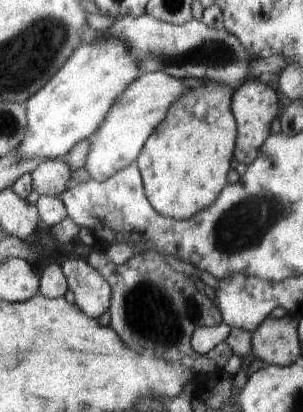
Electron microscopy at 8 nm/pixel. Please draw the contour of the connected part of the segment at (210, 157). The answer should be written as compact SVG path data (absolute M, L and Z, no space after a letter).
M209 82L206 87L188 88L168 107L166 117L146 139L134 161L150 205L160 215L172 219L190 219L195 213L208 209L228 185L226 179L237 136L231 110L233 91L224 83Z

